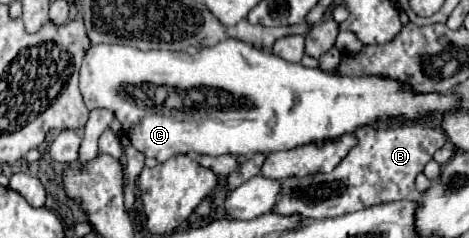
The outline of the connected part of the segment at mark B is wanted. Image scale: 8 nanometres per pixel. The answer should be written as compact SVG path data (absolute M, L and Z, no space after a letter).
M407 123L397 127L365 125L355 131L355 137L359 143L331 173L285 179L273 211L281 215L299 213L305 219L327 219L361 211L371 205L407 199L415 189L415 177L433 159L433 153L447 141L443 131L423 123Z

